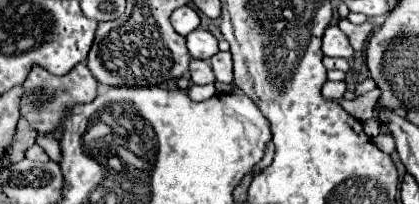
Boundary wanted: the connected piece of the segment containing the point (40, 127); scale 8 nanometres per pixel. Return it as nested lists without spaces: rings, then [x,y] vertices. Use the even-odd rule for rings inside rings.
[[[79,63],[79,67],[73,67],[67,75],[51,75],[41,67],[33,67],[31,73],[27,75],[25,83],[23,83],[23,97],[21,97],[21,117],[29,121],[29,125],[41,133],[41,135],[49,135],[53,131],[57,131],[63,125],[63,119],[67,115],[67,109],[71,109],[73,105],[79,103],[91,103],[97,97],[97,81],[91,75],[91,71],[87,71],[87,67],[83,63]],[[35,91],[41,91],[47,99],[35,99]]]

